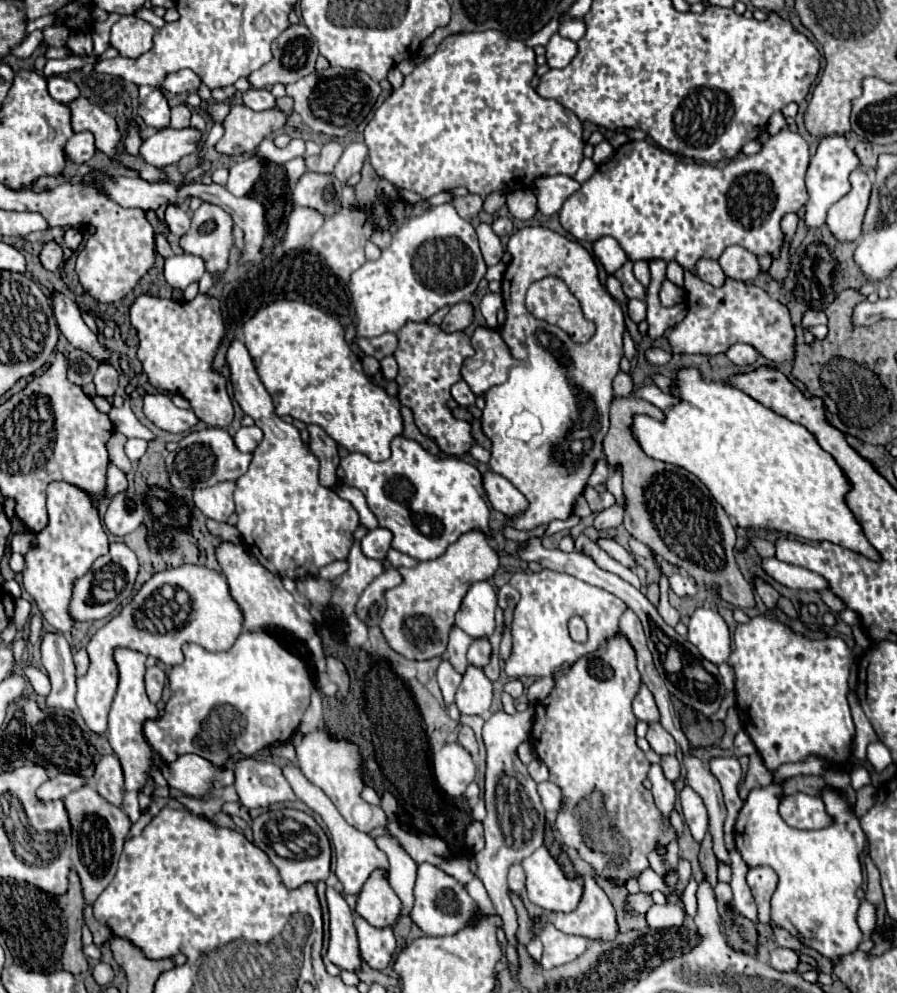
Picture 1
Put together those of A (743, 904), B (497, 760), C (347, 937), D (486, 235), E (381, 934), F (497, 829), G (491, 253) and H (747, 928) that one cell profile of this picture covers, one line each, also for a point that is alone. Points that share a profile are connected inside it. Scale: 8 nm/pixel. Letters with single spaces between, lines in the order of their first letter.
A
B F
C
D G
E
H

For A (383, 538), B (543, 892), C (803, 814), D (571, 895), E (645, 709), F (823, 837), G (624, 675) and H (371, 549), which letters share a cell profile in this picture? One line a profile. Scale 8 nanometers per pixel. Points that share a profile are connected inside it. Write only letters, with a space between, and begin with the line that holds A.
A H
B D
C
E
F
G

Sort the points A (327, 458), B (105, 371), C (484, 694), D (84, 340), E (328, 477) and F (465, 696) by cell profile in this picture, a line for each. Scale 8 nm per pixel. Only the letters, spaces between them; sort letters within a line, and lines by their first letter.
A E
B
C F
D

